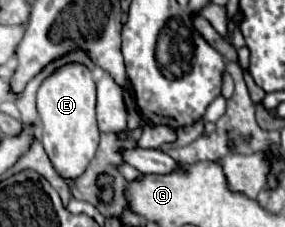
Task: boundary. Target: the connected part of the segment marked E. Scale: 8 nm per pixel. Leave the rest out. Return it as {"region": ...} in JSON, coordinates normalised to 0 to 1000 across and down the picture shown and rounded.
{"region":[[[249,278],[165,339],[130,410],[130,489],[144,621],[179,727],[221,789],[277,789],[312,709],[333,692],[347,639],[347,568],[333,533],[333,357],[312,304],[277,278]]]}

